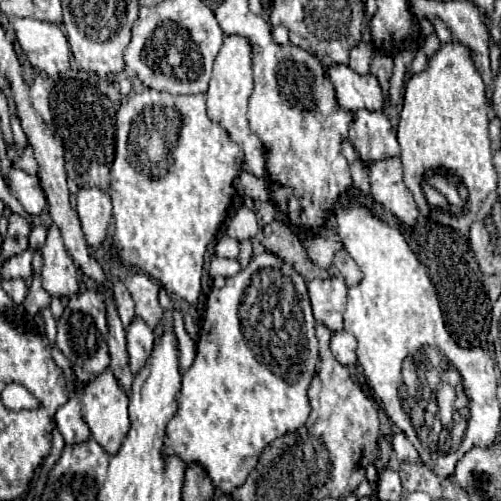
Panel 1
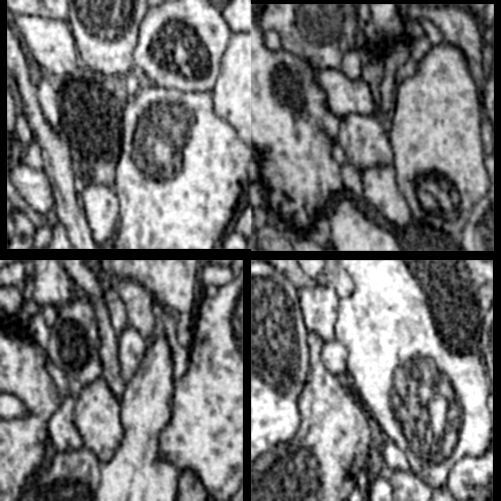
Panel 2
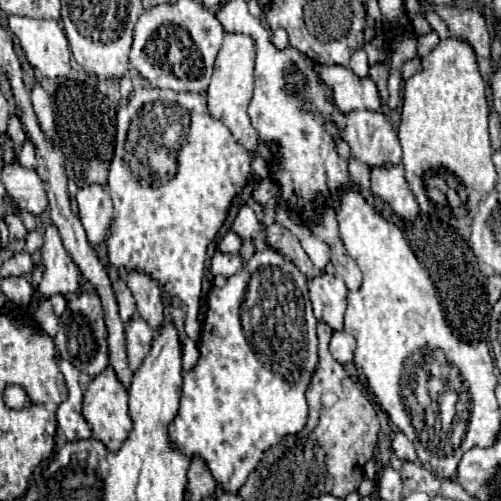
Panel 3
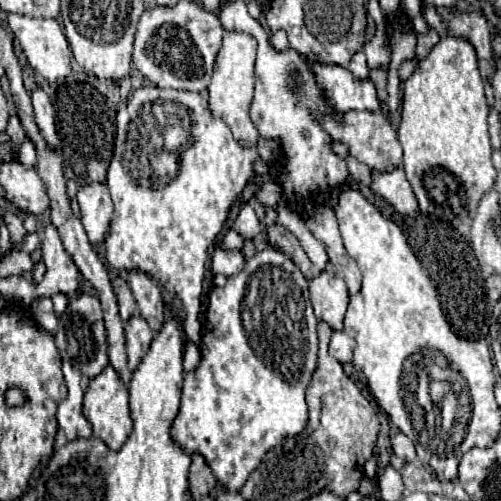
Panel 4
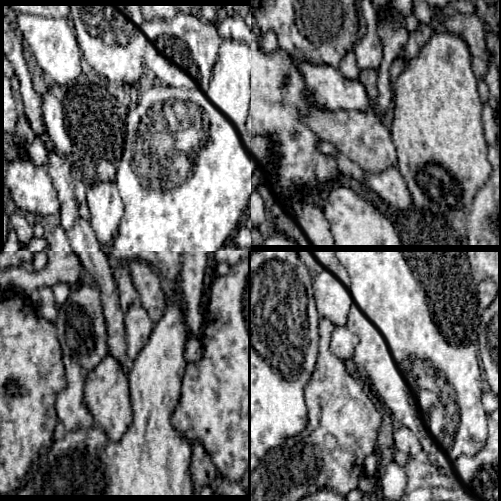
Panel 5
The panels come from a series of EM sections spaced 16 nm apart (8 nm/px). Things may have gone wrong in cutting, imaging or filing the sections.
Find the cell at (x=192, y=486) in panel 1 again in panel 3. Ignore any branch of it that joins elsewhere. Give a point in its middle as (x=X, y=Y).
(x=201, y=484)

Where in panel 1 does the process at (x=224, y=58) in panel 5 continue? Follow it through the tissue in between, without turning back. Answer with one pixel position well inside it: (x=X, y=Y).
(x=231, y=87)

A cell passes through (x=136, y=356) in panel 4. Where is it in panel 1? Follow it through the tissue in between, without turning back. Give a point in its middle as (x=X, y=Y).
(x=141, y=338)

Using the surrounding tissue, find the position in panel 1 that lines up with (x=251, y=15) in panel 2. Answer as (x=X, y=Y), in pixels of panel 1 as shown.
(x=258, y=11)

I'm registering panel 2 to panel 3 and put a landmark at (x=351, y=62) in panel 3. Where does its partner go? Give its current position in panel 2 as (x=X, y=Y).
(x=343, y=66)

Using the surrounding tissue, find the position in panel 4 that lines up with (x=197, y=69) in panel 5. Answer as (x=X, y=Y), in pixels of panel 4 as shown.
(x=200, y=58)

